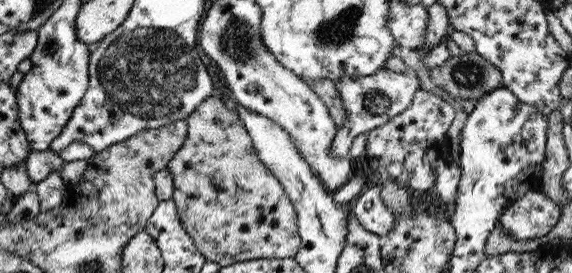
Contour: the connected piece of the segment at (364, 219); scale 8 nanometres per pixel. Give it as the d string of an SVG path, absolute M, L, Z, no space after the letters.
M379 184L368 186L361 195L351 203L351 212L362 228L370 234L384 238L393 227L392 214L379 197Z

